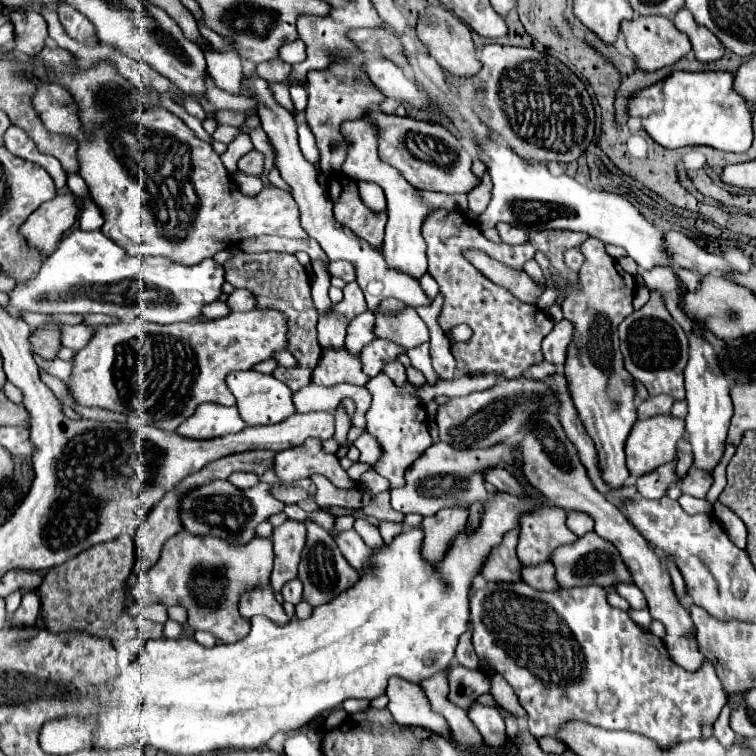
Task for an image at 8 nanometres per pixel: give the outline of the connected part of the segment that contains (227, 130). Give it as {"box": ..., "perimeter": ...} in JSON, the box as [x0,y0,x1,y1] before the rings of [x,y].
{"box":[213,126,237,144],"perimeter":[[[219,126],[219,128],[213,132],[213,140],[229,144],[229,142],[233,140],[235,134],[237,134],[237,128],[231,128],[231,126]]]}

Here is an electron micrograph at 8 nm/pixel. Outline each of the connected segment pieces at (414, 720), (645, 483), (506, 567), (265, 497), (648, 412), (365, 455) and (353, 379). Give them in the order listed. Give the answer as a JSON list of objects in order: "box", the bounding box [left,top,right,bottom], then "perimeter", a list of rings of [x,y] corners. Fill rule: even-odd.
[{"box":[387,678,455,744],"perimeter":[[[391,678],[387,686],[387,696],[389,696],[389,710],[397,724],[429,728],[435,734],[443,736],[447,742],[455,744],[455,740],[447,736],[447,720],[443,720],[443,716],[433,712],[431,702],[427,700],[419,684],[407,682],[403,678]]]},{"box":[637,460,677,499],"perimeter":[[[675,460],[659,466],[657,470],[641,476],[637,480],[637,490],[639,495],[647,499],[658,499],[667,496],[667,488],[669,484],[669,476],[671,476],[671,484],[677,482],[677,474],[675,474]],[[671,470],[671,474],[669,474]]]},{"box":[481,528,523,582],"perimeter":[[[515,528],[505,536],[503,542],[489,554],[487,564],[481,570],[481,576],[489,582],[523,582],[519,572],[523,570],[523,564],[519,564],[517,558],[517,540],[519,540],[519,529]]]},{"box":[179,480,285,546],"perimeter":[[[215,480],[211,484],[203,484],[203,488],[193,488],[191,492],[187,492],[187,496],[183,496],[179,504],[179,518],[183,520],[183,528],[191,534],[217,536],[227,540],[231,546],[241,546],[253,538],[257,524],[285,508],[285,504],[269,494],[269,488],[269,484],[259,482],[253,488],[237,492],[231,482]]]},{"box":[637,394,675,418],"perimeter":[[[659,394],[659,396],[651,396],[651,398],[647,398],[645,402],[641,402],[637,410],[639,410],[643,416],[651,418],[651,416],[657,416],[657,414],[669,414],[673,402],[675,402],[675,400],[673,400],[671,396]]]},{"box":[355,432,383,466],"perimeter":[[[365,432],[361,438],[357,438],[357,440],[355,440],[355,446],[357,446],[359,452],[361,452],[359,462],[363,462],[363,464],[371,464],[371,466],[373,466],[373,464],[379,460],[379,456],[383,456],[381,444],[379,444],[369,432]]]},{"box":[313,348,369,386],"perimeter":[[[329,348],[321,354],[321,360],[313,372],[313,382],[321,386],[335,386],[339,382],[349,382],[355,386],[365,386],[369,376],[359,364],[359,354],[351,356],[347,348]]]}]

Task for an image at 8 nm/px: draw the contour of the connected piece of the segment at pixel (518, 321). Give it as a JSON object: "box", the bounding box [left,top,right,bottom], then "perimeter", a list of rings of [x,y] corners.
{"box":[423,210,555,378],"perimeter":[[[437,210],[423,222],[423,238],[427,242],[427,260],[429,274],[437,280],[441,294],[445,296],[445,304],[439,316],[441,328],[447,332],[455,324],[467,324],[473,330],[473,336],[465,344],[451,346],[451,352],[457,360],[457,368],[461,374],[497,374],[503,378],[515,378],[523,374],[529,366],[539,364],[543,360],[541,340],[553,330],[555,322],[537,306],[525,304],[517,300],[503,286],[493,284],[485,278],[475,266],[471,266],[463,258],[463,250],[479,248],[487,252],[491,258],[499,260],[517,269],[535,257],[534,253],[526,253],[526,248],[533,248],[529,242],[521,246],[511,244],[495,244],[487,240],[473,222],[465,218],[465,214],[453,210]]]}

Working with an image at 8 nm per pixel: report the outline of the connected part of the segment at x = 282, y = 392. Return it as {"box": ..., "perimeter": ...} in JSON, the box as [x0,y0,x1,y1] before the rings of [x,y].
{"box":[227,370,295,426],"perimeter":[[[235,370],[227,376],[227,386],[237,398],[237,408],[241,418],[249,426],[263,426],[263,424],[277,424],[291,414],[295,414],[295,404],[291,404],[291,390],[281,380],[275,380],[273,374],[263,374],[257,370]]]}

